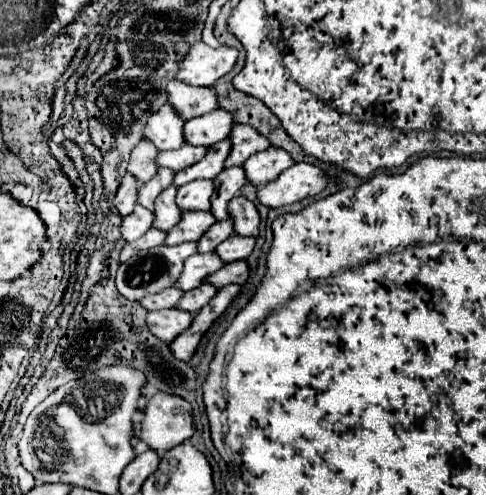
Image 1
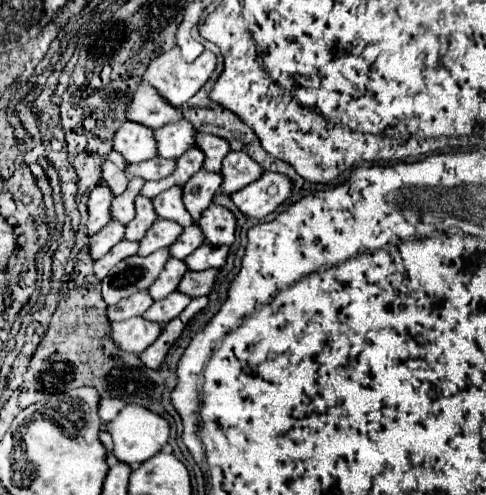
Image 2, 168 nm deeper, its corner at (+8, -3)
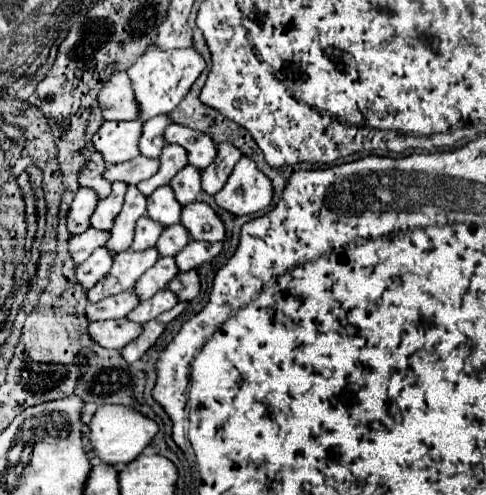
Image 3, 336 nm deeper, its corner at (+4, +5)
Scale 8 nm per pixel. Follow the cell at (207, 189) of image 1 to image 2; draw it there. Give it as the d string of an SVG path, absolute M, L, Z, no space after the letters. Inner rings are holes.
M178 186L168 188L160 196L156 196L152 200L152 204L154 204L154 212L162 220L172 220L172 222L180 224L182 228L188 228L192 224L192 216L188 212L184 212L184 204L180 200L180 188Z

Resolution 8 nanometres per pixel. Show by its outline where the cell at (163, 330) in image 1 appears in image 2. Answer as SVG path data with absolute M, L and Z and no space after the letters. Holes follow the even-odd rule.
M132 318L112 324L110 338L120 350L130 354L140 354L144 352L144 348L148 348L148 344L152 344L152 340L156 340L160 328L162 328L160 324L152 324L144 318Z

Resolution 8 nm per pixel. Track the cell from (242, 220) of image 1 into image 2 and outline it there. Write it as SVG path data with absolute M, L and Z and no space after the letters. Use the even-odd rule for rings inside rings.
M210 204L194 224L202 230L202 236L208 244L212 246L230 246L234 242L234 230L236 230L236 220L230 210Z

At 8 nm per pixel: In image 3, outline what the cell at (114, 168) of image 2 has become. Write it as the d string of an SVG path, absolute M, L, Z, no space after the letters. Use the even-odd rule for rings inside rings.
M100 152L92 154L90 160L86 162L84 170L80 172L80 186L88 186L92 190L96 190L98 198L108 196L108 192L112 192L112 184L108 184L108 180L104 180L104 158L100 156Z

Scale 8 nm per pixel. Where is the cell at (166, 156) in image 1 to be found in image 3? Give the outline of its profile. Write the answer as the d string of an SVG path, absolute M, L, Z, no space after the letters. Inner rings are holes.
M136 156L128 162L122 164L110 164L104 172L104 178L110 182L122 180L126 184L138 184L150 176L156 174L156 168L160 168L160 160L158 158L148 158L148 156Z

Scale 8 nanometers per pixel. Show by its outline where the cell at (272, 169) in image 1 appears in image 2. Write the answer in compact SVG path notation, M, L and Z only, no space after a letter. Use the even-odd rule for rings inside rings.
M230 150L226 154L226 158L222 160L220 192L222 194L232 194L232 192L248 186L250 180L256 180L262 172L264 170L250 156L244 156L244 152Z

